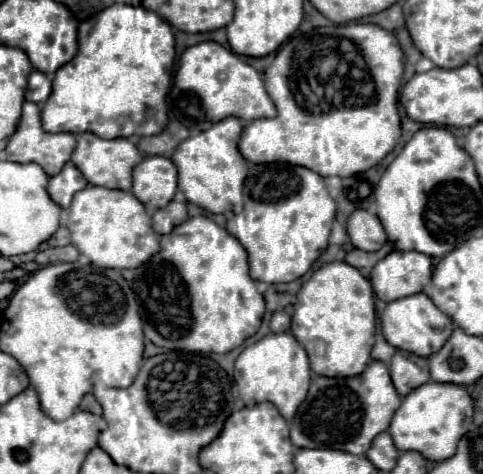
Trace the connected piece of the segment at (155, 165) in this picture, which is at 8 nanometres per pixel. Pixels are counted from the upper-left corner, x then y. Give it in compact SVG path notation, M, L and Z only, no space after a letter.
M147 156L133 170L133 194L149 214L167 206L177 190L177 168L169 158Z

